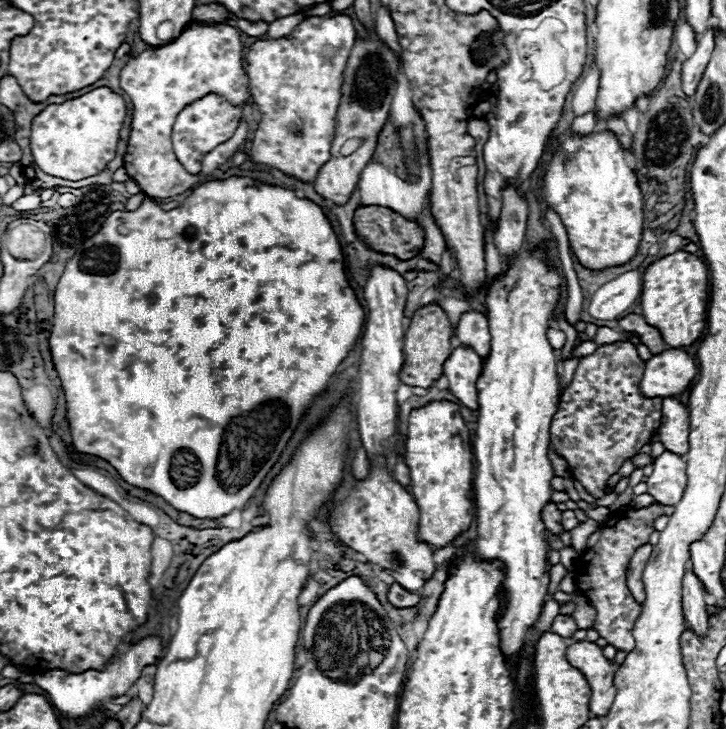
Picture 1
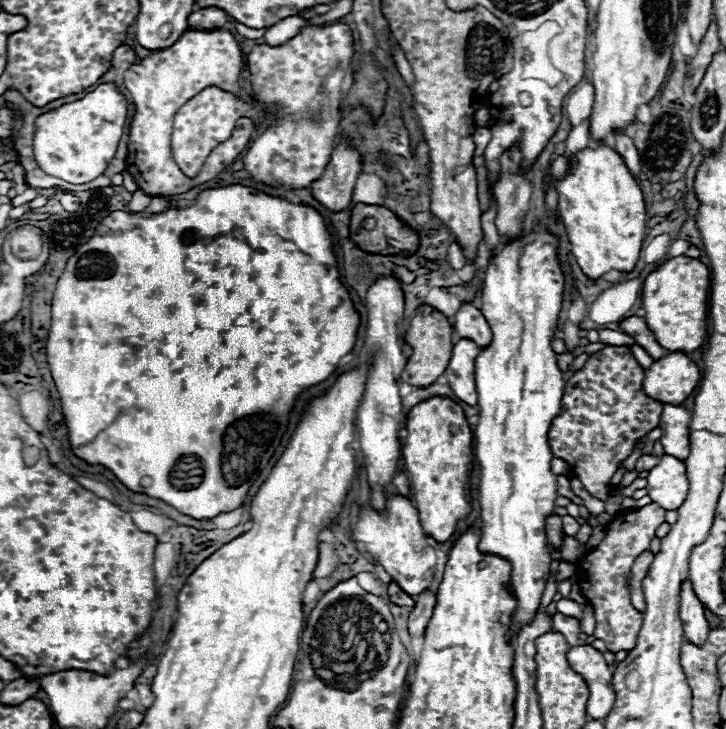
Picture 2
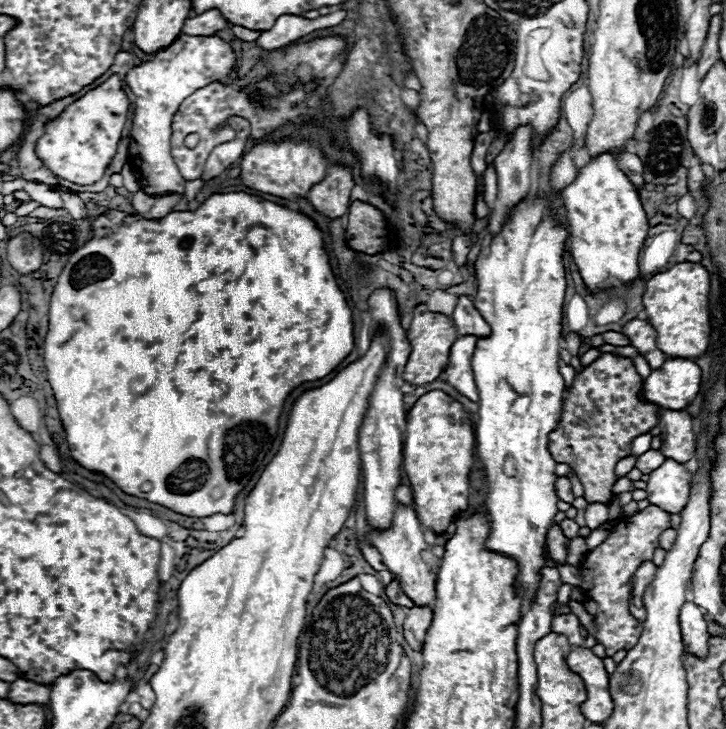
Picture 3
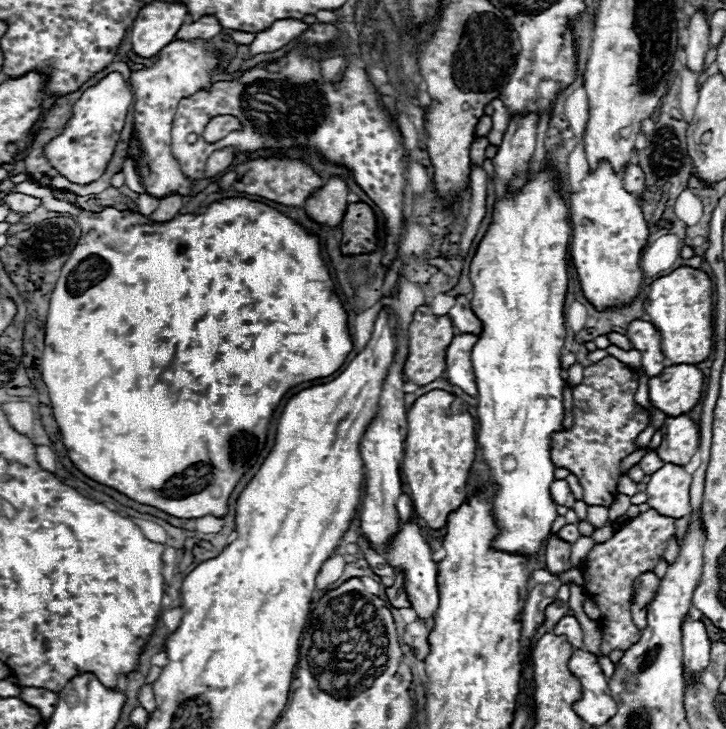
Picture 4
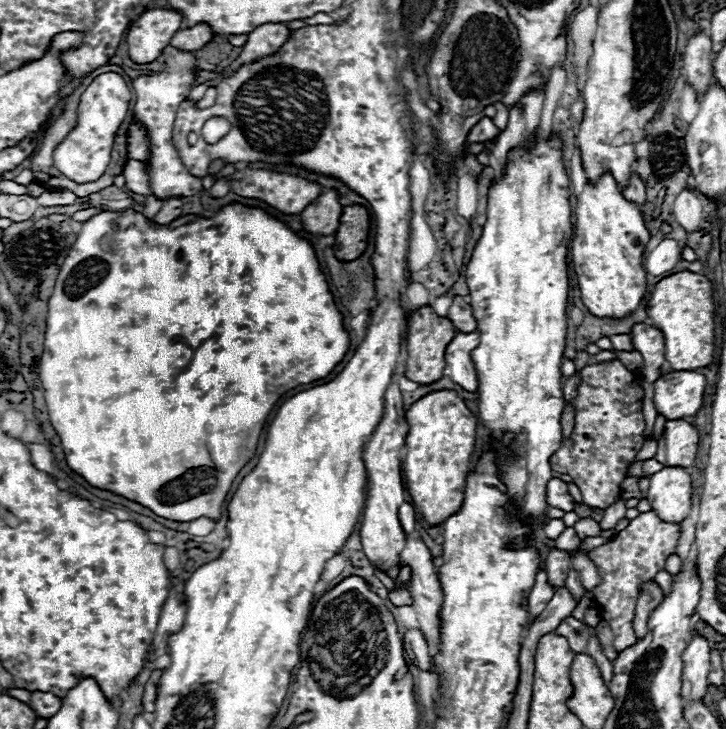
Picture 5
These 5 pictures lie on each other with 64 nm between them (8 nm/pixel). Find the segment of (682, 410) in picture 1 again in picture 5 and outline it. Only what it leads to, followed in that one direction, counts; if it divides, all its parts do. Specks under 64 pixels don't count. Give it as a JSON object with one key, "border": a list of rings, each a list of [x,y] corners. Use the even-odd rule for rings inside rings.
{"border":[[[666,420],[664,434],[658,440],[656,460],[664,466],[688,468],[698,452],[698,430],[686,420]]]}

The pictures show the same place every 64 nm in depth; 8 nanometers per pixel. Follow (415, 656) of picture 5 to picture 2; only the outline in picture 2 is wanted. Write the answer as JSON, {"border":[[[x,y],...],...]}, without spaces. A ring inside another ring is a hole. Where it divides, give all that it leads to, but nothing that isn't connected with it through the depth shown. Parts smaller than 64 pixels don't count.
{"border":[[[426,590],[416,596],[416,606],[412,608],[410,618],[408,618],[410,634],[424,632],[424,628],[428,626],[428,622],[432,618],[434,606],[436,606],[436,590]]]}

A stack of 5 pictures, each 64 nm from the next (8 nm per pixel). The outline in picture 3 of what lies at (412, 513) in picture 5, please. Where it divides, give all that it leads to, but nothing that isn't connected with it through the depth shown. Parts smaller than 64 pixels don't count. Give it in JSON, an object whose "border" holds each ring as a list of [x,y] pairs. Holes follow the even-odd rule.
{"border":[[[398,484],[396,488],[396,500],[406,504],[406,506],[412,506],[414,504],[414,498],[412,498],[412,488],[408,484]]]}

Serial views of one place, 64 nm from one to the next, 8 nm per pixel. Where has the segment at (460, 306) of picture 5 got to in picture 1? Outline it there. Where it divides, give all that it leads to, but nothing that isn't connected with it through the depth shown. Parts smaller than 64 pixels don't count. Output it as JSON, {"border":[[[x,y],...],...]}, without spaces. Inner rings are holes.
{"border":[[[464,312],[456,330],[462,346],[470,346],[482,360],[490,354],[490,330],[486,316],[478,312]]]}

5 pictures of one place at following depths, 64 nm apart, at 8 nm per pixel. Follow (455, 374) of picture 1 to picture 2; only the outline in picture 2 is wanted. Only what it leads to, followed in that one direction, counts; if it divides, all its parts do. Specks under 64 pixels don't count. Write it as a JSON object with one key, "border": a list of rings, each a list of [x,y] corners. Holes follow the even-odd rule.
{"border":[[[460,340],[452,348],[450,362],[444,370],[444,376],[448,378],[448,386],[452,392],[466,402],[468,406],[476,406],[478,394],[476,394],[476,384],[474,384],[474,368],[476,368],[476,358],[478,358],[480,348],[472,344],[472,340]]]}

